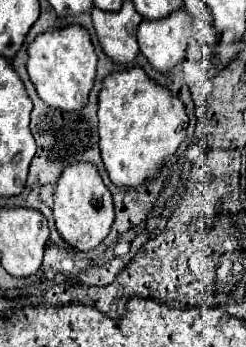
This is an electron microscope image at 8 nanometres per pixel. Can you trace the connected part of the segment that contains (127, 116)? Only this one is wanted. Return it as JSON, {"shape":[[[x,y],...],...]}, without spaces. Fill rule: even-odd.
{"shape":[[[140,66],[122,72],[112,72],[104,78],[102,90],[98,92],[98,134],[100,134],[102,162],[110,174],[110,180],[116,186],[138,188],[148,180],[152,180],[160,170],[160,166],[164,164],[164,160],[174,156],[180,142],[186,138],[186,126],[188,116],[184,112],[182,100],[174,96],[166,86],[150,80]]]}

